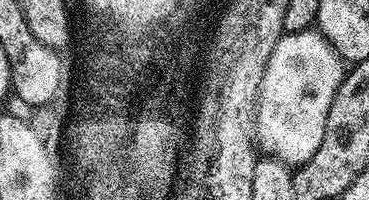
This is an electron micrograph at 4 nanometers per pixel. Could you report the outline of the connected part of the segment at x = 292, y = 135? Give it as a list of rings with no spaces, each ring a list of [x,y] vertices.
[[[317,28],[283,33],[268,59],[264,79],[260,79],[258,114],[254,116],[259,150],[291,167],[312,159],[324,140],[328,107],[332,107],[332,99],[343,76],[342,58]]]

